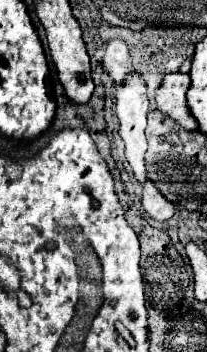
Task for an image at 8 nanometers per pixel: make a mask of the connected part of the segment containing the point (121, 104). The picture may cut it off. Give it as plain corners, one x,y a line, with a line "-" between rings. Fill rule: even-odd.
130,73
126,83
116,89
116,115
120,121
120,137
126,145
126,159
134,171
134,177
146,181
146,115
148,97
146,85
138,73

